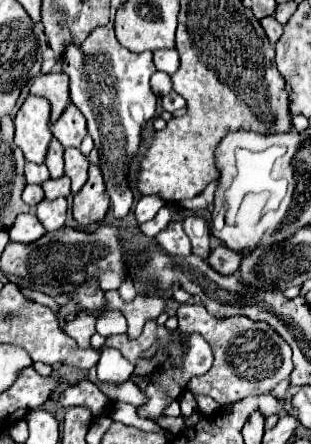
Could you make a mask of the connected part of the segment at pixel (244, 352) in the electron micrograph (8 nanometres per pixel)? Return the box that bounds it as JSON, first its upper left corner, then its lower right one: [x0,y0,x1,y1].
[177,304,293,406]

